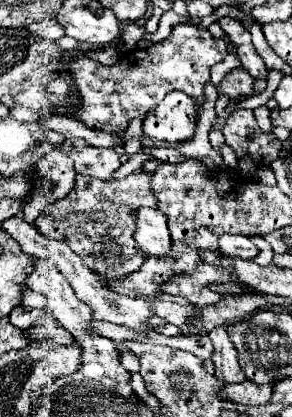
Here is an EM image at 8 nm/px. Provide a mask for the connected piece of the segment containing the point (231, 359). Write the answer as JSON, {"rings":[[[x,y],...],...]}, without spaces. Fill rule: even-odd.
{"rings":[[[218,326],[208,336],[212,338],[212,344],[214,344],[212,362],[216,366],[216,376],[222,378],[226,384],[246,380],[244,370],[238,364],[238,352],[226,334],[226,328]]]}

